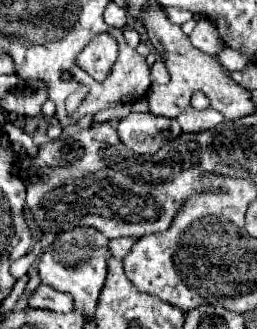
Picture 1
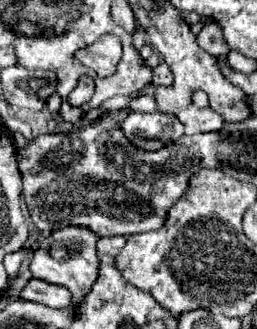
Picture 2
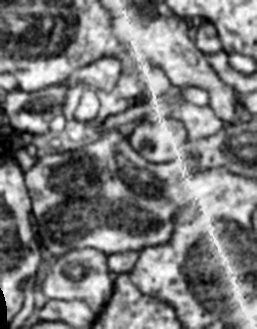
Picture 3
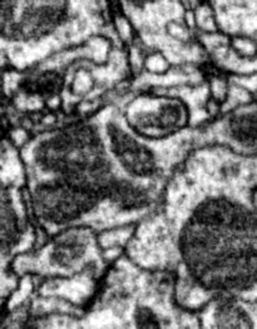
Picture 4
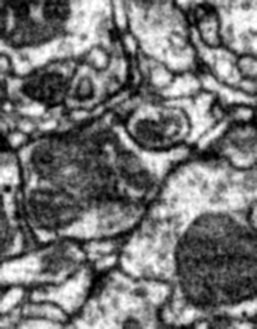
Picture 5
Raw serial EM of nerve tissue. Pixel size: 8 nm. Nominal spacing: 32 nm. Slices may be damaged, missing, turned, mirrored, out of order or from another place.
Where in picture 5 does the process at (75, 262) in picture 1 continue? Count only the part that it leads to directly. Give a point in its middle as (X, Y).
(52, 265)

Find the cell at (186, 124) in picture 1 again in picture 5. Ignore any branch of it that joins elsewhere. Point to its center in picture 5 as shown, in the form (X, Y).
(198, 109)

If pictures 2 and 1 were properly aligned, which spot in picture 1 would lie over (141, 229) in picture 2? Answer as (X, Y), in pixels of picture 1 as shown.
(145, 230)

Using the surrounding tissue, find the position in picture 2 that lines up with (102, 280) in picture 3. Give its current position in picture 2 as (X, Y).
(85, 262)

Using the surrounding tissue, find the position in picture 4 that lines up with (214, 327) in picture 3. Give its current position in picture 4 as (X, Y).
(212, 301)

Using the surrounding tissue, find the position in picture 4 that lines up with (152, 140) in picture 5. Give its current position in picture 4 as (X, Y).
(154, 128)

